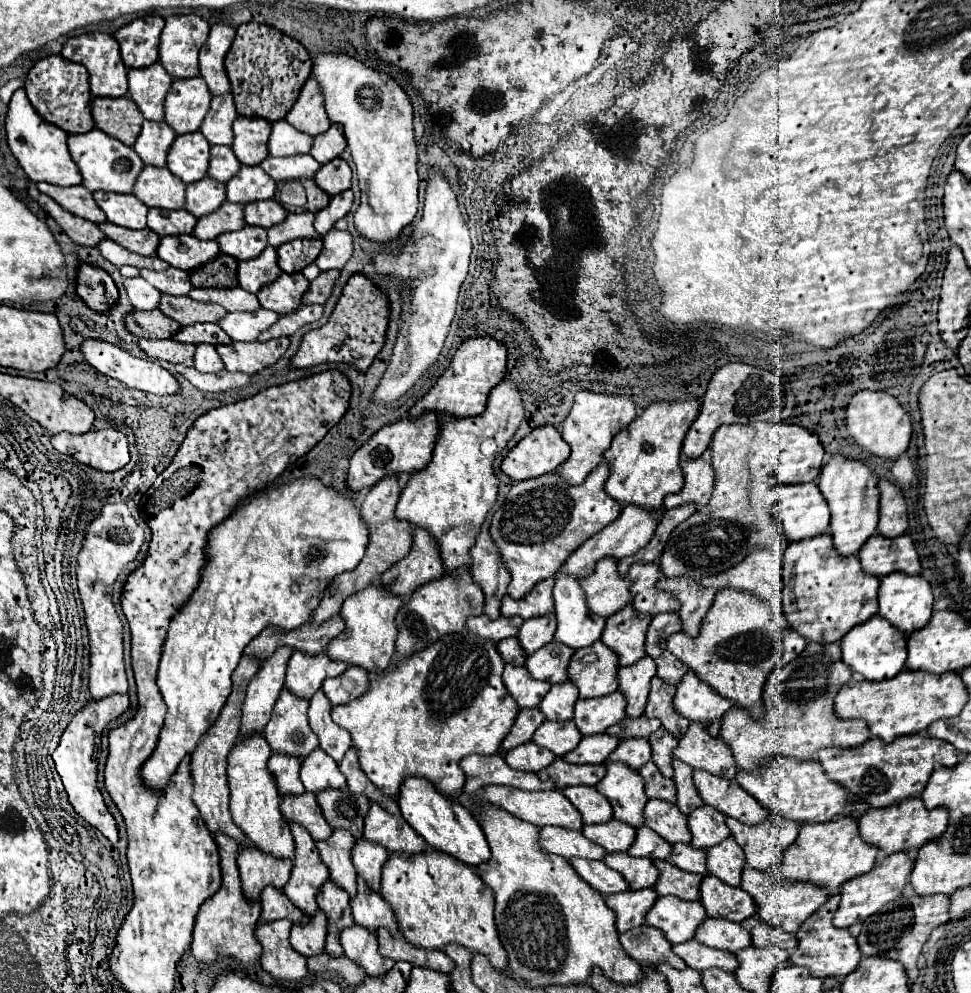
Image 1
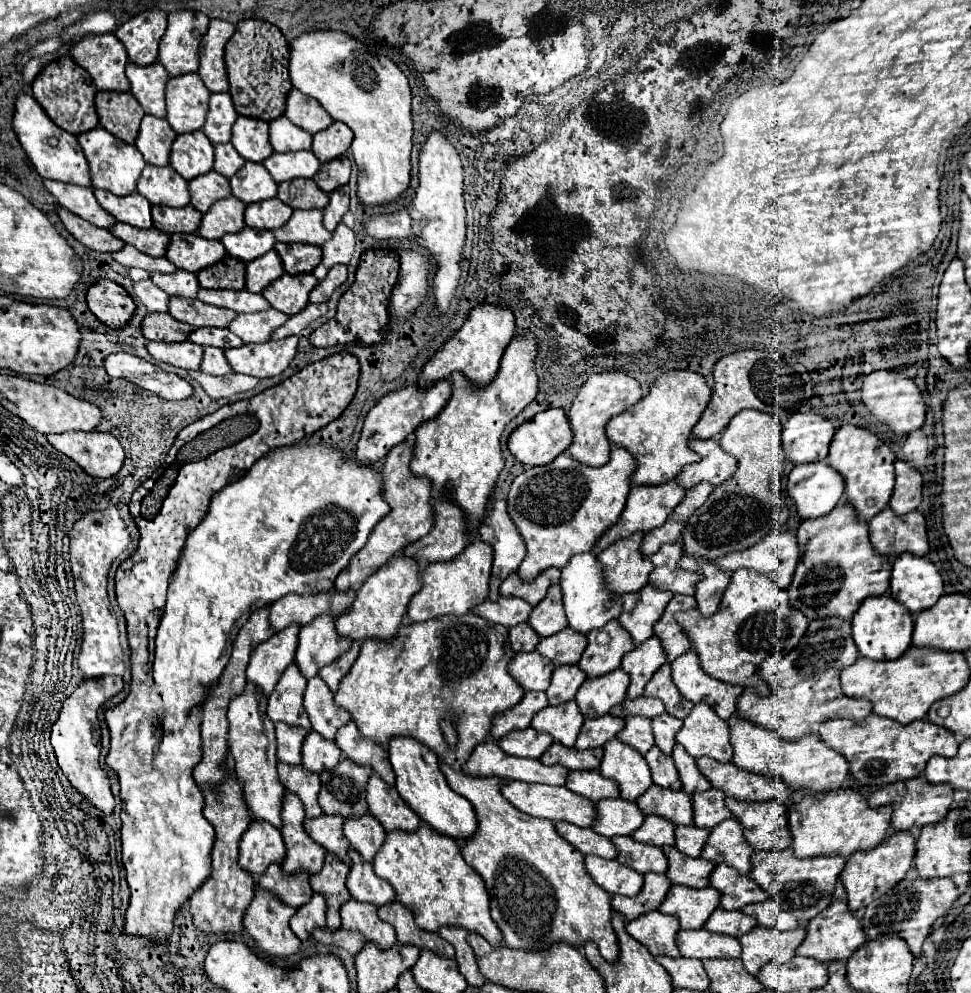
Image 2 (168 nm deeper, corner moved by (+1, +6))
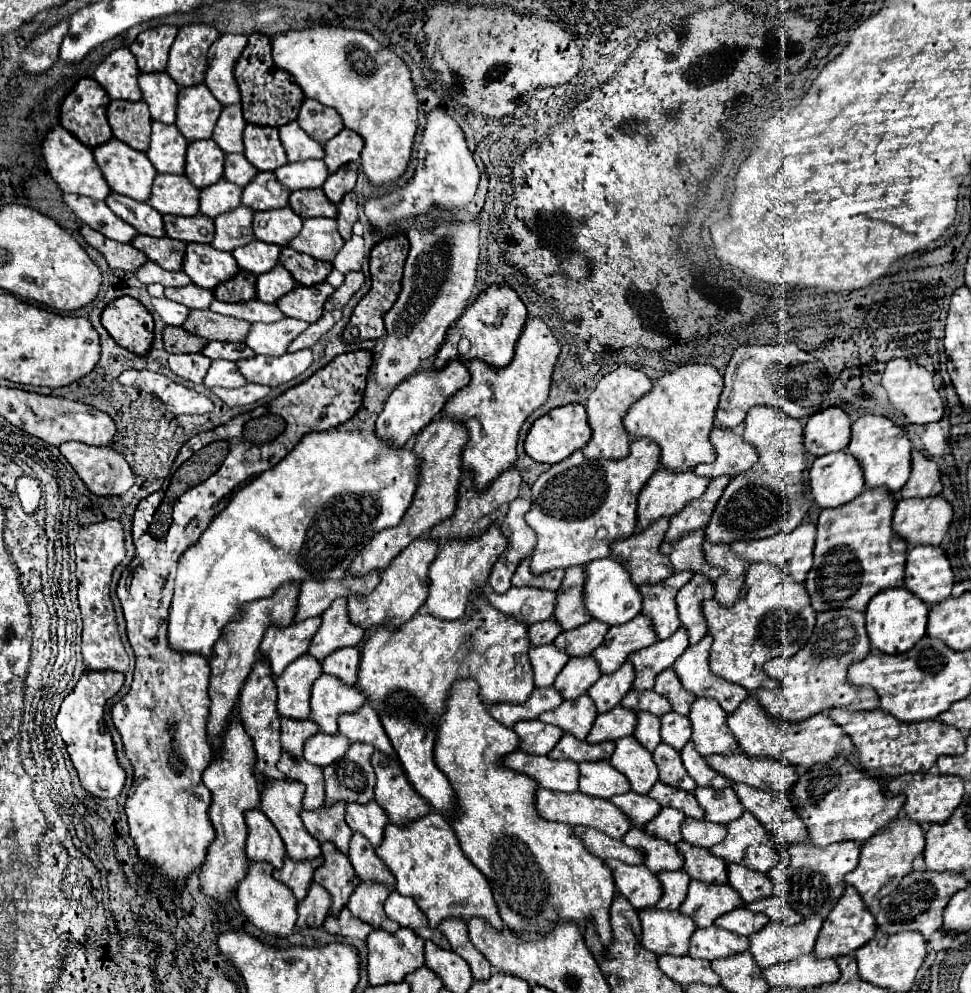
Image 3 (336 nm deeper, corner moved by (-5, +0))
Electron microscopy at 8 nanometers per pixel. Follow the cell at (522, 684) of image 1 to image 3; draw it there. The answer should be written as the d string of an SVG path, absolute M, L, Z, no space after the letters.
M551 642L551 644L543 644L543 646L531 648L529 650L529 660L531 660L531 666L533 666L535 686L547 688L547 686L553 686L555 676L563 670L563 666L567 664L569 656L567 656L567 652L559 650Z

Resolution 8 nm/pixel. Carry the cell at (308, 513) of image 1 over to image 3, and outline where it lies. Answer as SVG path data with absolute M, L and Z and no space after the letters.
M327 430L327 432L311 432L307 436L303 436L303 440L271 470L259 474L257 478L253 478L251 482L247 482L243 488L239 488L231 502L225 506L225 510L209 524L209 528L203 532L203 536L199 538L197 544L193 544L191 548L187 548L187 552L183 552L183 556L179 558L179 568L177 568L177 580L175 580L175 596L173 596L173 604L169 610L169 644L173 650L177 652L195 652L201 654L205 658L211 656L213 652L213 644L217 642L217 638L221 636L223 628L227 622L241 618L241 606L259 598L269 598L273 596L273 592L291 580L307 580L307 578L315 578L315 580L325 580L325 578L333 578L339 580L345 576L345 572L349 570L349 564L353 562L353 558L363 550L363 546L379 532L385 528L393 528L401 522L403 514L407 512L413 494L417 490L417 480L419 480L419 456L415 456L413 450L409 448L397 448L381 438L377 438L375 432L367 432L367 430L355 430L355 432L339 432L339 430Z

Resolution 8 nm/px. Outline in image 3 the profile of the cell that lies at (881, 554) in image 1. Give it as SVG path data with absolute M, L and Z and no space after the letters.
M941 496L899 500L893 516L893 530L913 544L939 546L953 524L953 508Z

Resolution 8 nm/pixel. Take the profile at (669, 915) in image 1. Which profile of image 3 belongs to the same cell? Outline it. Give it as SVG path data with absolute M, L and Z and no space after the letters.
M691 880L687 898L679 910L683 914L691 916L699 928L707 928L719 916L723 916L739 906L743 906L743 900L729 884L711 886L711 884L699 882L699 880Z

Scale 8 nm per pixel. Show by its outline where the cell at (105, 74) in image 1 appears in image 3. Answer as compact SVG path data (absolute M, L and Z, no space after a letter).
M119 48L111 52L95 70L95 80L107 90L111 98L129 102L141 100L137 76L139 76L137 60L129 48Z

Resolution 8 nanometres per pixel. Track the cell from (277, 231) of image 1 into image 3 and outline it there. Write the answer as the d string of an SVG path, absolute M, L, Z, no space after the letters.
M333 218L303 220L303 230L289 242L293 250L325 262L333 262L335 254L341 250L343 244L345 240L339 236L337 222Z

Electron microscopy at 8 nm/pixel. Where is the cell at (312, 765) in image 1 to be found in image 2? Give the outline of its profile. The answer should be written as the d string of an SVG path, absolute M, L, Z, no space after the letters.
M315 730L305 736L303 742L303 766L309 772L321 774L323 770L333 770L341 762L341 750L337 750L335 742L321 738Z

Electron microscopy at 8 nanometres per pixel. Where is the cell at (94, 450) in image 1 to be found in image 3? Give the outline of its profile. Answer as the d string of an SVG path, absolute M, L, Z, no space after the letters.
M65 442L59 446L59 450L69 460L69 464L75 468L75 472L85 482L89 492L95 496L121 496L135 482L133 472L129 464L125 462L125 458L119 452L111 450L109 446L87 446L81 442Z

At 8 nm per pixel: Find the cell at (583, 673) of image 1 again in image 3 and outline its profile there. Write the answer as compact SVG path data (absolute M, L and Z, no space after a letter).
M639 614L627 624L611 626L603 644L591 656L599 662L601 672L615 672L629 654L651 646L655 640L653 622L645 614Z

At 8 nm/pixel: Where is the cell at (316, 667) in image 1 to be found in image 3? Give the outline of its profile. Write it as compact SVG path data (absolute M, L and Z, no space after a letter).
M337 598L325 612L323 612L323 624L317 630L317 634L311 640L309 654L315 656L319 662L325 660L331 652L345 648L345 646L357 646L363 640L363 628L351 622L349 610L347 610L347 598Z

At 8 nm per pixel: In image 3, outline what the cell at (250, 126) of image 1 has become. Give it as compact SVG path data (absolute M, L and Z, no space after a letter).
M253 126L245 128L245 156L257 170L277 170L287 164L287 154L279 140L279 130L269 126Z

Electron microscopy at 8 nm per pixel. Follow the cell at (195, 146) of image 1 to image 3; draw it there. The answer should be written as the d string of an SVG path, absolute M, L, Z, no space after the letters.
M197 140L187 148L185 176L199 188L207 188L223 178L225 152L213 140Z

